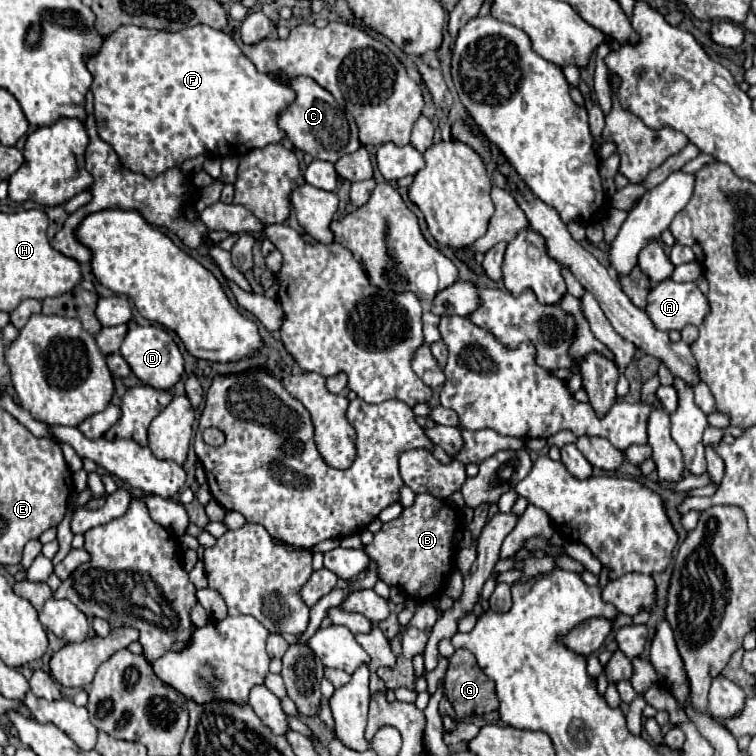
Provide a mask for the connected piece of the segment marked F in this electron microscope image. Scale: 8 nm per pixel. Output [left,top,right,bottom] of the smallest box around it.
[87,25,295,179]

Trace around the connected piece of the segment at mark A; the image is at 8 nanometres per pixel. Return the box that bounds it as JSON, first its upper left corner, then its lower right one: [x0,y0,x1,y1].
[645,279,709,331]

